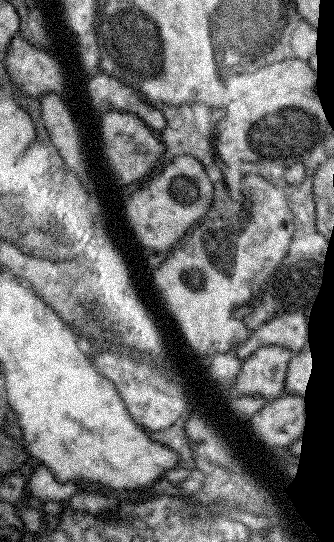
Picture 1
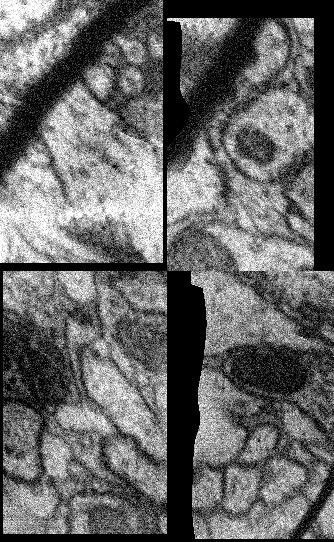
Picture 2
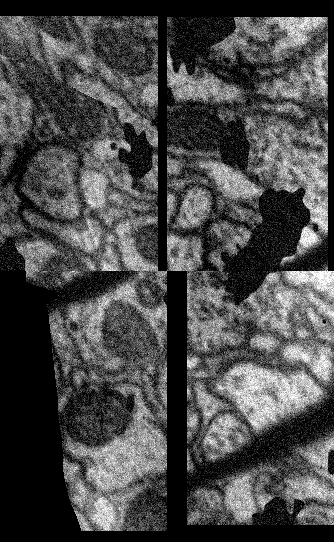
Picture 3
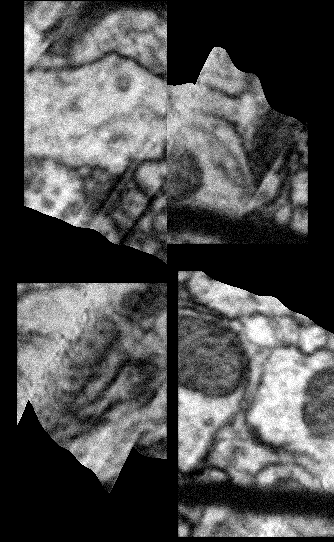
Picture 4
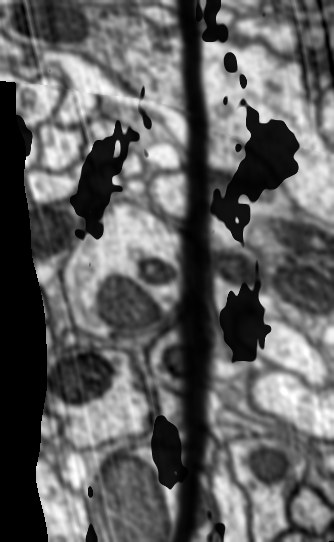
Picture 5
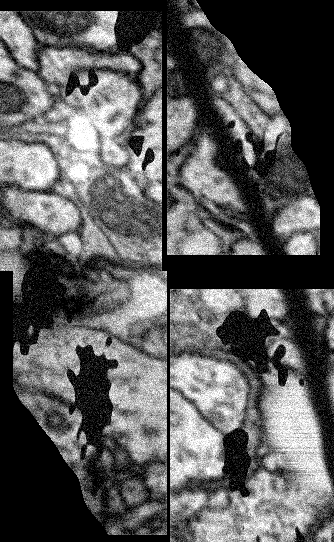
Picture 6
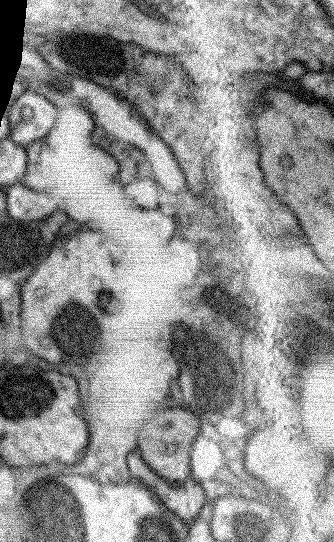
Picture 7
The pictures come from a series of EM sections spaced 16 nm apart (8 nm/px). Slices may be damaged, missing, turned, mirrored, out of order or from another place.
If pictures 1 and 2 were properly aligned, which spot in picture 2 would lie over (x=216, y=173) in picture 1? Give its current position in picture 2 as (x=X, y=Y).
(x=218, y=154)

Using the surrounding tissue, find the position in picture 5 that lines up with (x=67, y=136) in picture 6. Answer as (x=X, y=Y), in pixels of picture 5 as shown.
(x=223, y=407)

